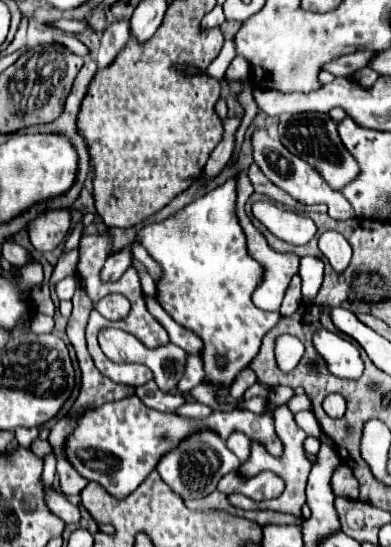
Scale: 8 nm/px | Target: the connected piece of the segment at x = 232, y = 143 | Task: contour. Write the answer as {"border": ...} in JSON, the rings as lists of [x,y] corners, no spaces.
{"border":[[[236,115],[232,119],[224,119],[224,135],[222,135],[222,141],[216,145],[216,149],[212,151],[206,167],[204,167],[204,177],[206,179],[212,179],[220,173],[220,169],[230,161],[232,153],[234,153],[234,147],[236,147],[236,131],[240,127],[240,121],[242,121],[242,115]]]}

